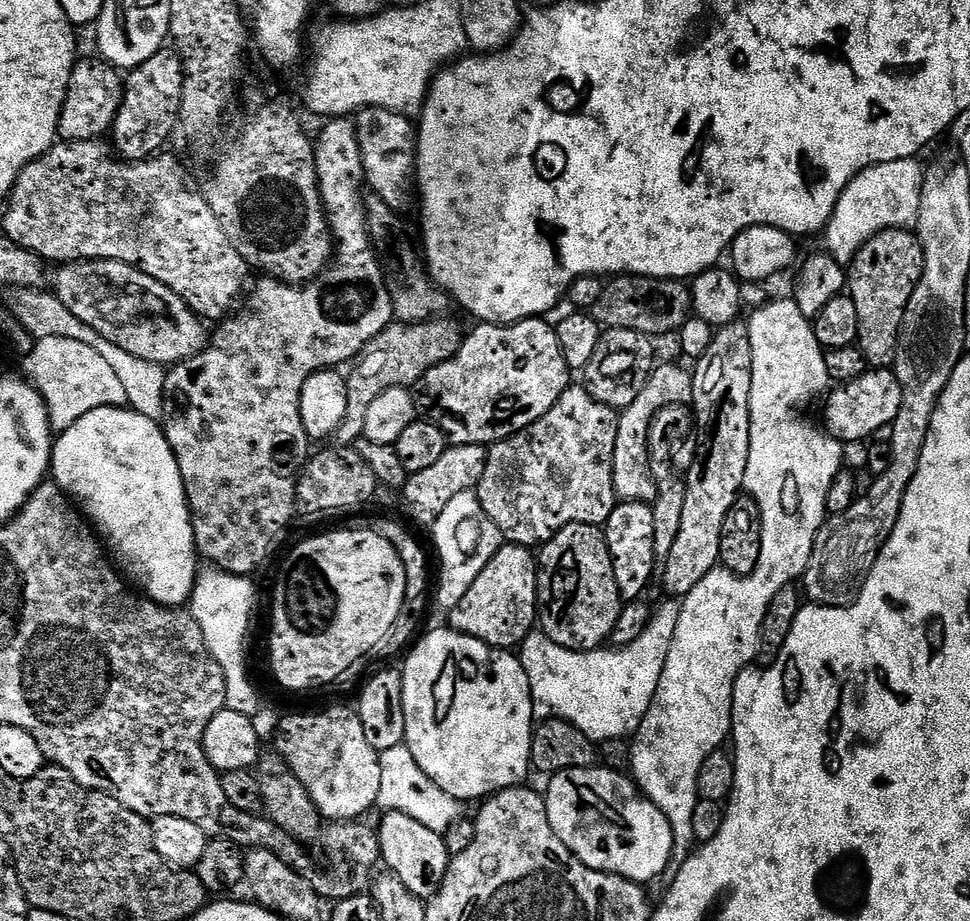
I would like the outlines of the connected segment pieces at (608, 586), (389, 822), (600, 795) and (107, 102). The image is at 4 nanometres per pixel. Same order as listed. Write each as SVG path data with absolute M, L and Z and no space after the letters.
M571 524L556 533L543 545L544 553L538 556L538 579L536 582L536 602L538 605L539 627L558 646L575 652L595 652L609 643L608 635L620 620L622 597L614 576L612 555L608 549L608 539L594 524Z
M385 811L383 815L384 821L378 824L383 863L388 863L389 870L396 875L393 877L404 884L406 890L410 890L410 894L425 902L431 900L442 886L446 870L453 858L453 853L448 852L445 837L427 826L422 826L422 822L416 822L414 818L410 818L410 814Z
M602 767L562 769L549 779L552 781L548 784L548 792L546 791L546 803L550 826L554 826L558 838L562 838L565 846L587 868L608 872L612 876L621 876L641 886L648 886L651 880L658 879L673 863L675 838L672 826L666 814L654 801L642 794L631 775L623 776L612 768Z
M77 59L76 68L72 72L72 85L68 87L68 101L64 104L64 112L60 116L59 135L65 141L100 140L103 132L113 123L117 123L120 108L124 104L126 80L107 60Z

